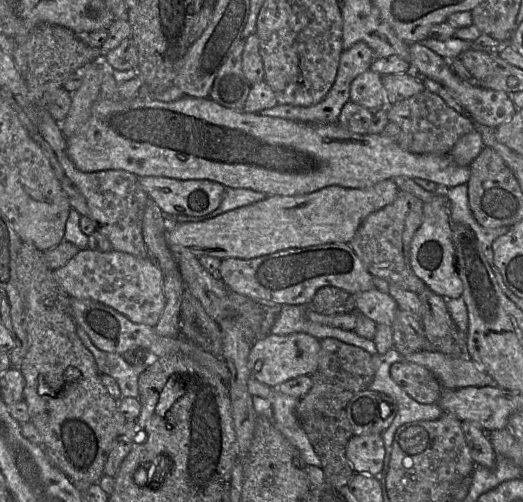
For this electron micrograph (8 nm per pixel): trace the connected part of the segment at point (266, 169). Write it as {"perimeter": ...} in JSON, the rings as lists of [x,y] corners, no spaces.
{"perimeter":[[[107,76],[101,86],[101,93],[98,100],[92,107],[91,115],[83,127],[68,139],[67,153],[75,167],[82,172],[99,172],[107,170],[124,170],[133,173],[137,177],[167,177],[178,180],[209,180],[215,181],[224,187],[250,189],[261,192],[267,196],[300,196],[319,191],[329,186],[339,186],[343,188],[363,189],[371,187],[381,181],[403,176],[411,179],[421,178],[432,181],[442,188],[450,188],[467,184],[470,179],[469,166],[457,165],[448,155],[415,154],[405,151],[400,146],[388,138],[381,137],[380,134],[360,135],[352,133],[341,127],[338,123],[304,123],[283,118],[260,116],[258,114],[235,111],[225,108],[209,98],[193,98],[183,96],[172,102],[161,102],[153,99],[123,99],[117,93],[117,82],[112,76]]]}

